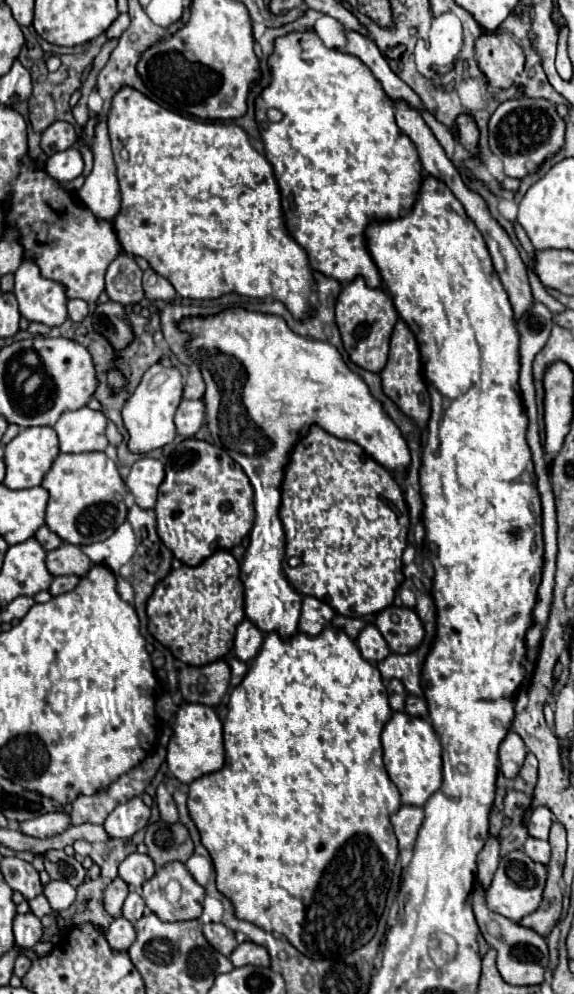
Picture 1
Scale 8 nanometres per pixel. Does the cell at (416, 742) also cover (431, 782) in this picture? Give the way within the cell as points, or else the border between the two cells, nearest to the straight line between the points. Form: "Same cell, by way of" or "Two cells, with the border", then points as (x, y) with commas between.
Same cell, by way of (415, 766), (435, 776)

